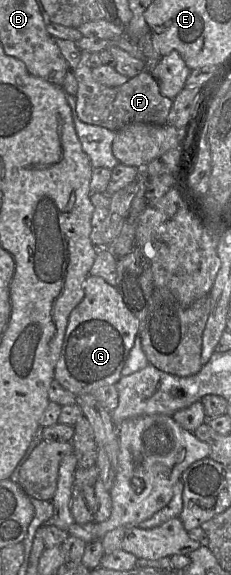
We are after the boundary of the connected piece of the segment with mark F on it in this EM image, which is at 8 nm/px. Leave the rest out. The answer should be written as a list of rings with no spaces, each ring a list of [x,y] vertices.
[[[81,51],[81,59],[73,72],[78,83],[75,95],[76,112],[83,123],[104,127],[114,132],[132,123],[168,124],[167,118],[173,100],[160,93],[158,82],[151,73],[145,70],[121,86],[107,87],[92,77],[92,69],[89,67],[90,55],[88,51]]]

